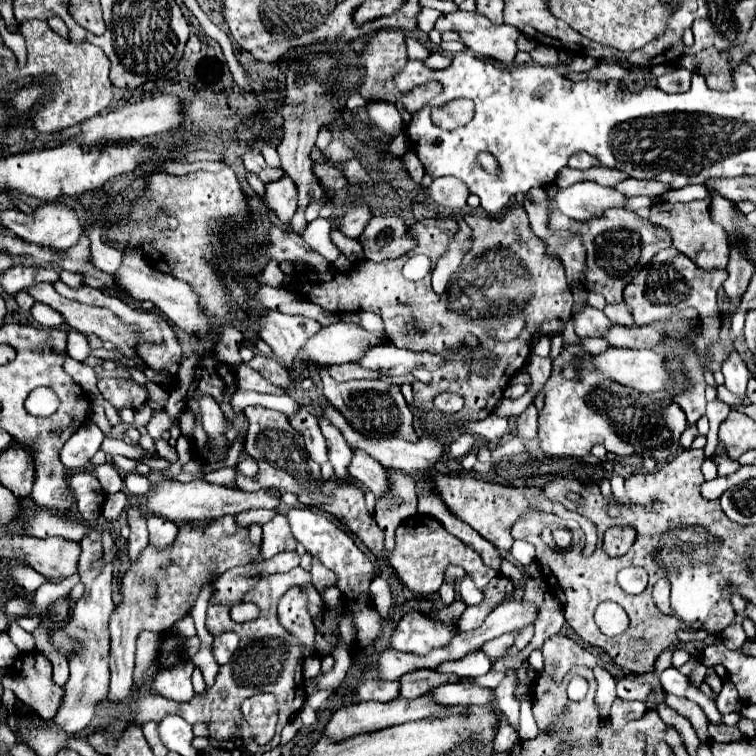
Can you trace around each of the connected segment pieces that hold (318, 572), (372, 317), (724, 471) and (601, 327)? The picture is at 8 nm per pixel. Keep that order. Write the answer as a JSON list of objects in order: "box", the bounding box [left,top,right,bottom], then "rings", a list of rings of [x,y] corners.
[{"box":[311,559,335,593],"rings":[[[313,559],[313,565],[311,565],[311,583],[313,583],[313,587],[319,593],[323,593],[327,587],[335,587],[335,573],[327,571],[327,567],[323,567],[319,563],[319,559]]]},{"box":[359,313,385,331],"rings":[[[361,313],[359,317],[361,317],[359,325],[363,325],[367,331],[383,331],[385,329],[381,317],[375,315],[375,313]]]},{"box":[713,453,739,475],"rings":[[[715,453],[713,461],[717,465],[719,475],[731,475],[731,473],[735,473],[739,469],[739,463],[735,459],[727,459],[727,455],[723,455],[723,453]]]},{"box":[571,305,611,338],"rings":[[[591,305],[573,313],[571,321],[573,321],[575,331],[579,332],[580,338],[601,337],[603,331],[607,331],[607,327],[611,325],[611,321],[605,317],[605,313],[599,309],[593,309]]]}]

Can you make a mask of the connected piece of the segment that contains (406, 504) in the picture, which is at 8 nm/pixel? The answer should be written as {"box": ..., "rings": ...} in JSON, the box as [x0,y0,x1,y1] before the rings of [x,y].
{"box":[375,471,417,549],"rings":[[[389,471],[391,477],[391,495],[377,501],[375,521],[385,533],[385,549],[395,549],[395,529],[417,514],[417,493],[415,479],[405,473]]]}

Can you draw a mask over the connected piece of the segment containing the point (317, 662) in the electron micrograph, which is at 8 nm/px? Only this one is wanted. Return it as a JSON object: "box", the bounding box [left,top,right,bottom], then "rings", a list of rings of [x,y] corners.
{"box":[303,655,321,679],"rings":[[[311,655],[305,659],[303,663],[303,677],[309,679],[309,677],[315,677],[321,673],[321,659],[317,655]]]}

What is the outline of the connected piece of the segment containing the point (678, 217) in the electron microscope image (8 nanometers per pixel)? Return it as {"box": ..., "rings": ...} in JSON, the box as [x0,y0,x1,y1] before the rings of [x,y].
{"box":[651,197,729,269],"rings":[[[705,197],[703,201],[691,201],[691,203],[665,203],[665,201],[657,201],[651,207],[651,223],[667,227],[673,235],[673,247],[677,247],[681,253],[685,253],[687,257],[691,257],[701,269],[713,269],[713,267],[727,267],[727,259],[729,259],[729,239],[727,233],[723,231],[723,227],[719,227],[719,223],[715,223],[711,219],[709,213],[709,205],[711,199]]]}

